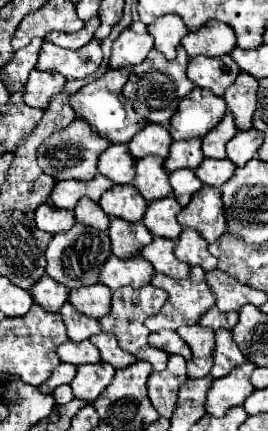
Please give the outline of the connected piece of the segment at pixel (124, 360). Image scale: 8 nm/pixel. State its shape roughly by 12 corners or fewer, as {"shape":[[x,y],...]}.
{"shape":[[100,332],[90,342],[114,368],[136,362],[118,346],[114,334]]}

